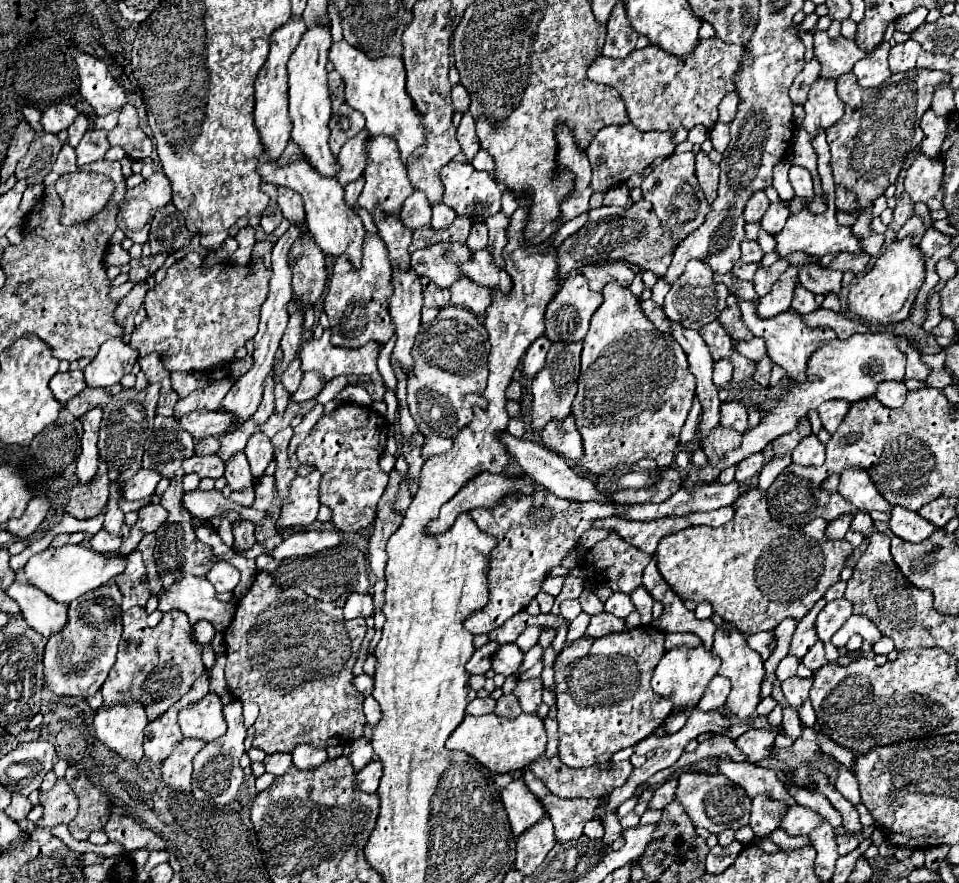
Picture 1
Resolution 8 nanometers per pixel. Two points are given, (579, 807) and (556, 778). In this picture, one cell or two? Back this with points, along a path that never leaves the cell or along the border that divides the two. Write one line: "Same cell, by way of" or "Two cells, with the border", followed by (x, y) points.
Two cells, with the border (528, 769), (531, 769), (531, 772), (545, 783), (551, 794), (559, 798), (594, 798), (599, 799), (601, 802)

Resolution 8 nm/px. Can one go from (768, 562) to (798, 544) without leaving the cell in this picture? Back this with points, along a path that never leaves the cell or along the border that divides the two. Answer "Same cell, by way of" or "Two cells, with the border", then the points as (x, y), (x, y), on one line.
Same cell, by way of (785, 555)

